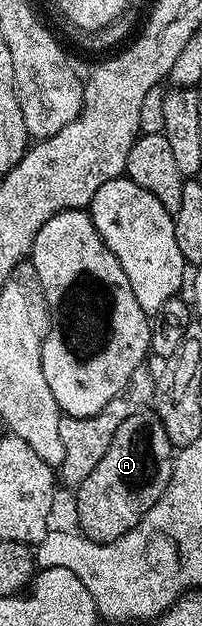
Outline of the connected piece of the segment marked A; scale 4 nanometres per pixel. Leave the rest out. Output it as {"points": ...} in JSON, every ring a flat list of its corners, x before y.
{"points":[[157,410,132,413,132,417,116,429,116,437,112,437,112,445,108,445,104,457,100,457,100,465,96,465,76,489,77,526,81,534,95,543,111,543,132,530,144,513,160,501,170,480,175,454,176,449,168,441,168,433,164,433]]}

